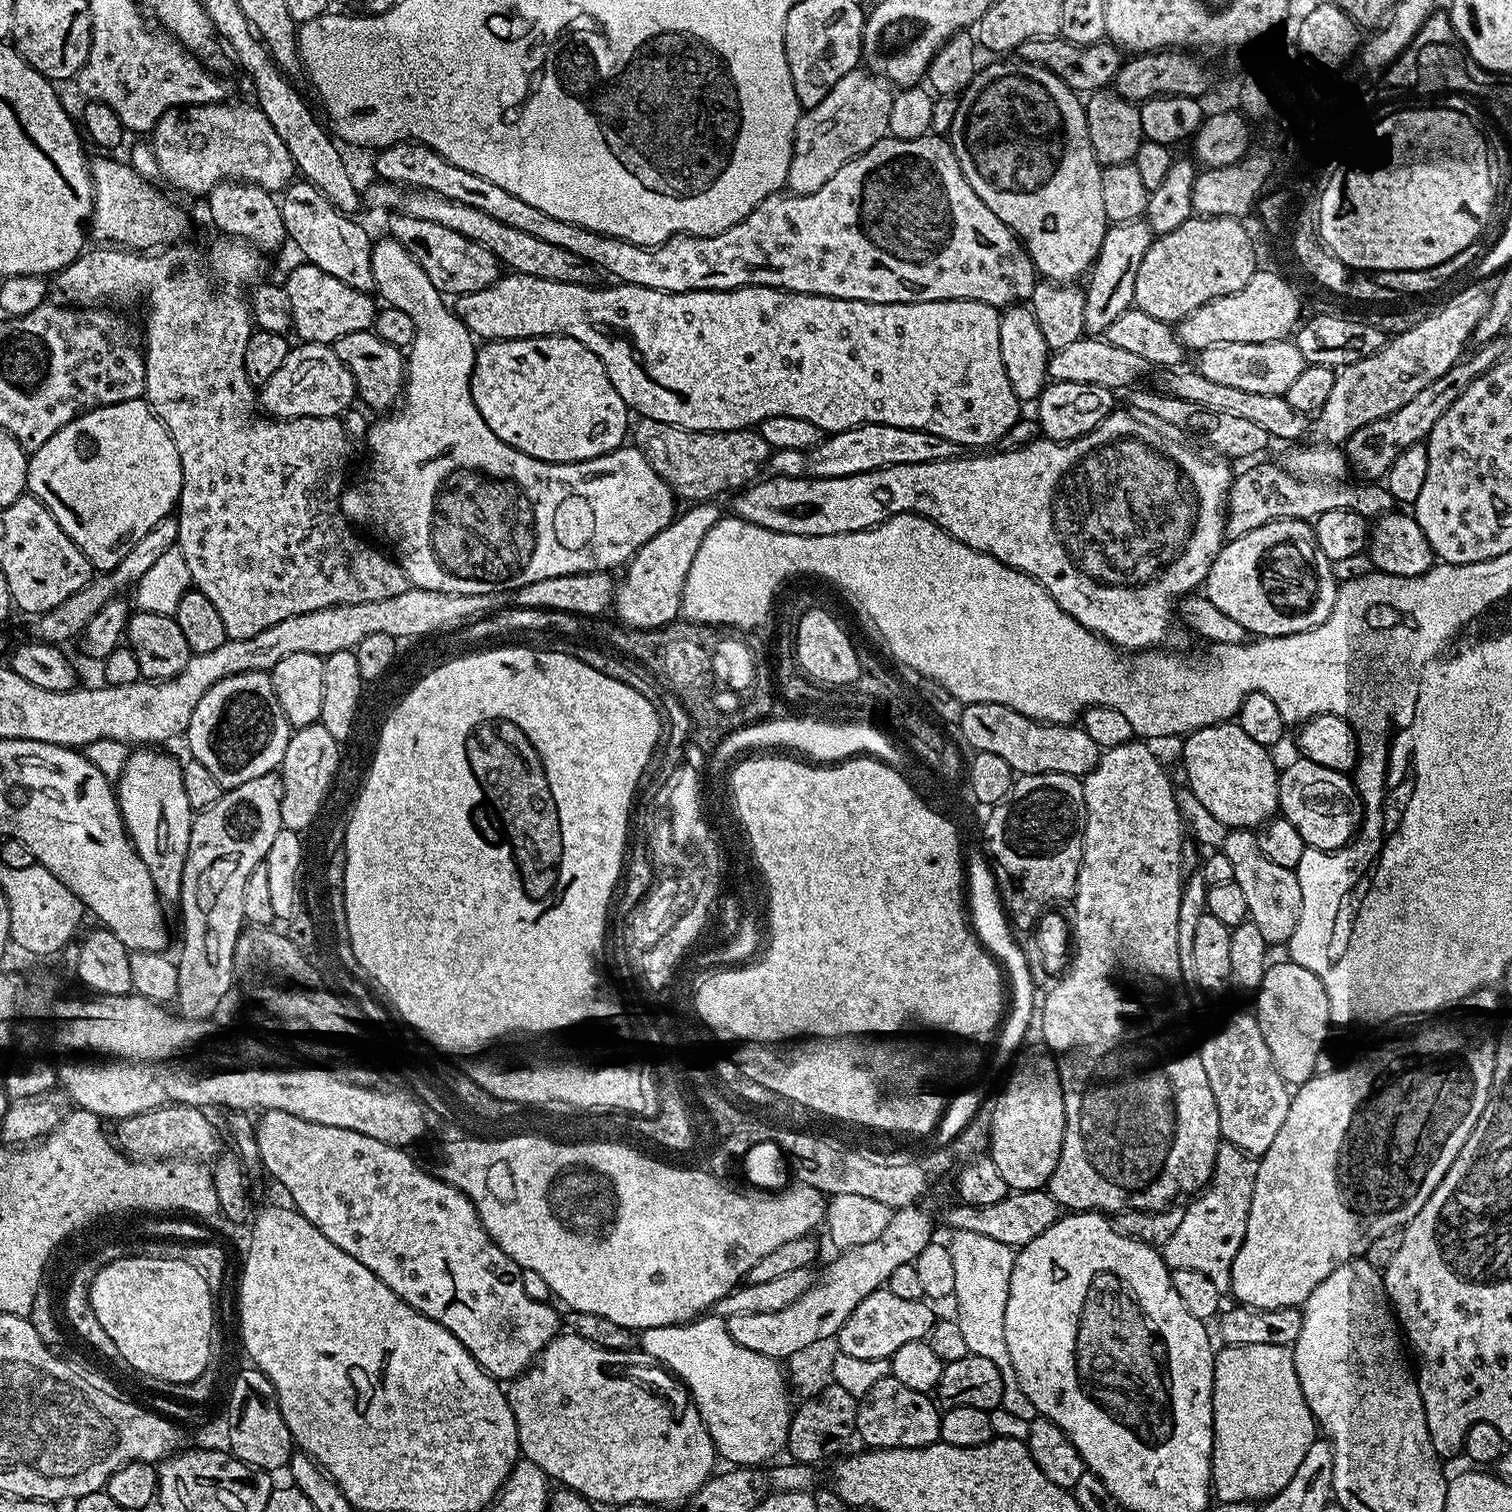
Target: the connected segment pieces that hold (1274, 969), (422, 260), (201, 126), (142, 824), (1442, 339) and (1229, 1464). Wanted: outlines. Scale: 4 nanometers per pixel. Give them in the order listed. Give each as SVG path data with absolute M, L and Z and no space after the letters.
M1287 958L1281 960L1281 964L1269 963L1266 974L1254 993L1256 999L1254 1015L1258 1022L1258 1030L1262 1030L1262 1038L1266 1038L1270 1058L1274 1058L1274 1070L1278 1070L1285 1084L1299 1086L1316 1075L1314 1065L1318 1053L1324 1044L1329 1043L1328 1031L1333 1031L1334 1025L1330 1018L1330 998L1326 998L1326 986L1322 986L1318 974L1310 974L1306 966L1298 966Z
M401 212L389 215L387 235L397 240L401 246L426 270L426 278L434 282L434 286L441 294L448 298L455 298L462 294L470 294L474 290L486 290L494 281L499 280L502 275L502 265L486 246L466 238L462 234L454 234L454 230L446 230L446 226L438 226L438 222L426 222L426 218L410 218Z
M232 103L192 104L188 108L171 108L162 114L162 118L158 118L150 133L150 147L160 167L160 176L184 192L207 194L225 180L239 180L256 184L273 194L283 193L297 175L296 163L290 156L290 150L286 150L286 142L278 138L274 126L270 126L266 114L262 114L259 108L251 103Z
M152 748L133 751L116 784L120 816L129 840L154 881L156 895L165 903L177 903L181 894L182 871L189 853L194 813L182 783L183 765Z
M1487 287L1468 288L1458 293L1441 312L1425 315L1413 329L1393 335L1383 348L1370 354L1370 358L1362 358L1362 362L1339 369L1334 390L1330 390L1330 398L1321 406L1314 420L1314 432L1316 428L1320 435L1317 437L1330 444L1343 445L1362 426L1386 418L1386 414L1394 414L1398 406L1406 406L1406 402L1410 402L1410 398L1425 386L1430 386L1434 378L1442 378L1442 374L1465 355L1472 332L1482 314L1486 314L1489 303Z
M1237 1344L1224 1346L1215 1353L1214 1390L1212 1391L1212 1487L1221 1504L1251 1500L1263 1502L1275 1496L1294 1478L1294 1470L1306 1450L1318 1439L1318 1425L1312 1419L1312 1411L1302 1398L1302 1386L1298 1386L1298 1374L1294 1370L1291 1347L1254 1346Z

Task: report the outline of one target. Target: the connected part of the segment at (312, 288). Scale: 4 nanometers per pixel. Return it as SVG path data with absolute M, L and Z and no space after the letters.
M300 262L289 274L288 281L283 281L282 287L290 300L292 327L303 343L332 346L342 334L366 332L373 327L377 301L372 301L373 297L367 292L354 290L354 286L346 286L346 282L338 282L338 278L326 274L326 270L318 270L318 266Z

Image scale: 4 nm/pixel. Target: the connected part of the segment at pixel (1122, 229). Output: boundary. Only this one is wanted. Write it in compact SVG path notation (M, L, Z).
M1144 218L1131 220L1125 224L1112 224L1109 227L1102 238L1098 258L1087 277L1088 288L1083 289L1086 302L1084 331L1087 335L1099 337L1117 320L1118 314L1133 307L1134 281L1138 278L1138 266L1142 266L1142 258L1146 258L1146 250L1150 250L1153 239L1153 230Z

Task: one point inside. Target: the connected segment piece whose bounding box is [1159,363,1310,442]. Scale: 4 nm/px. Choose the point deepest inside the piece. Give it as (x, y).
(1273, 412)

